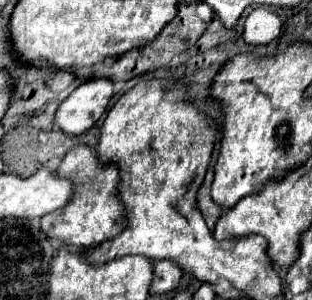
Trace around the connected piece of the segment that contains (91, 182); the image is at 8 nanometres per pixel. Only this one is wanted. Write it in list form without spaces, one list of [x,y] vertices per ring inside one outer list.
[[[74,146],[62,158],[56,174],[72,182],[74,194],[64,208],[42,218],[40,228],[48,238],[60,238],[64,244],[70,244],[72,248],[90,248],[122,232],[124,212],[122,202],[118,200],[118,168],[114,164],[100,164],[96,152],[90,146]]]

